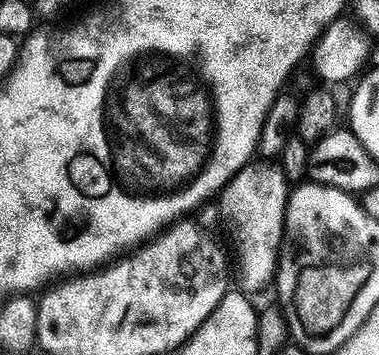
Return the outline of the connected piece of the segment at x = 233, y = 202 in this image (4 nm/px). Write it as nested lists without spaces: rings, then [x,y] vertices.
[[[256,161],[241,170],[219,195],[221,219],[239,249],[238,288],[250,297],[257,297],[278,274],[291,190],[291,182],[282,164]]]

